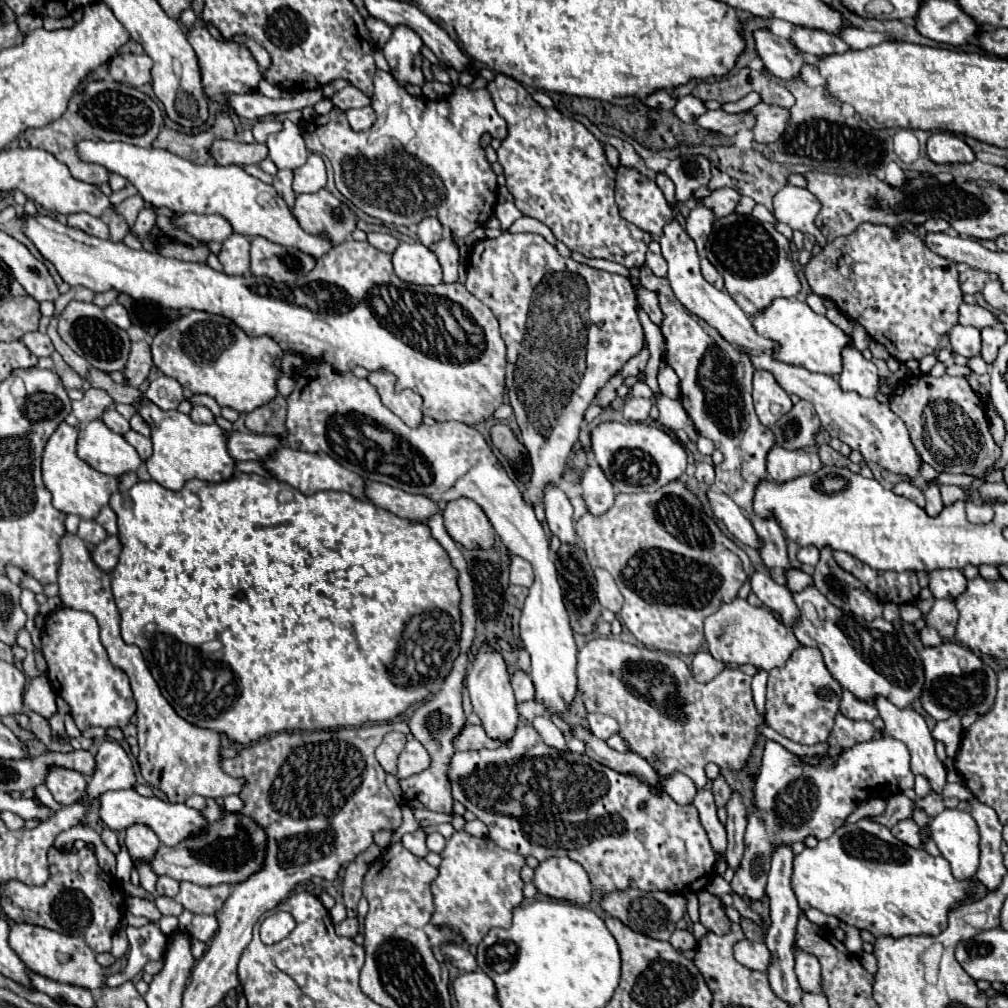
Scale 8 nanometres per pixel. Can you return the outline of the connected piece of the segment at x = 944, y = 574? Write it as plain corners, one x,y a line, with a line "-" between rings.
932,570
928,572
930,578
930,592
934,594
934,598
950,598
954,600
954,596
958,596
958,592
962,592
962,588
966,588
966,578
960,570

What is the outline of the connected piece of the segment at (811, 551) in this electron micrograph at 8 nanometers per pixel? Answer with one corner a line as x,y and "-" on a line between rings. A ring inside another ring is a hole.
810,546
810,548
800,548
800,550
798,550
798,560
800,560
802,564
806,564
806,566
816,566
818,558
820,558
820,550
814,548
814,546

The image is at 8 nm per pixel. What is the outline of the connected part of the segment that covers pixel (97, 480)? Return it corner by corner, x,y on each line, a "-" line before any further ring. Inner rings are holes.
62,422
44,448
42,476
44,476
44,486
52,494
54,508
58,508
64,514
76,514
84,520
92,520
108,504
110,496
118,490
118,480
114,476
106,476
90,468
84,460
80,460
76,454
76,440
78,440
78,428

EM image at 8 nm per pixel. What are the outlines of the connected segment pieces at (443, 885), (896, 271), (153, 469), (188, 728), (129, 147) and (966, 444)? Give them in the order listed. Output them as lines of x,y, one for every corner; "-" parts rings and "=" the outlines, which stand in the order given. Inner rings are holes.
456,832
442,850
442,864
432,882
434,914
430,924
436,928
450,928
468,946
478,946
486,932
494,926
508,928
512,910
524,900
520,870
526,864
524,856
498,848
490,838
476,838
468,832
=
858,226
852,234
840,236
834,242
826,244
826,248
808,262
806,280
814,294
834,300
834,304
842,312
862,324
870,338
880,342
898,362
922,360
926,354
934,354
942,336
954,324
958,324
958,304
962,304
962,290
958,284
956,264
928,250
926,244
906,228
900,228
898,234
894,234
894,230
886,226
-
842,256
850,256
854,262
850,276
844,276
840,272
838,260
=
138,404
138,414
150,426
152,440
152,456
146,460
146,470
154,482
168,490
180,490
188,480
200,478
206,482
222,482
234,474
234,458
226,452
226,432
218,424
196,424
190,416
177,410
160,410
158,406
=
66,532
60,542
60,562
58,562
58,596
66,608
82,610
92,614
100,626
100,640
108,652
110,662
126,672
130,678
130,688
134,692
134,700
138,704
138,766
144,780
162,790
166,798
174,804
184,802
192,794
200,794
204,798
226,798
230,794
240,794
246,786
246,778
232,778
222,768
220,756
220,734
214,730
198,728
184,718
180,718
168,700
162,696
156,680
152,678
142,652
138,646
126,644
120,636
120,612
114,604
110,574
100,570
90,556
90,548
76,534
=
80,140
76,144
76,152
80,156
80,160
84,162
92,162
92,164
102,164
108,172
120,174
124,176
132,186
136,186
136,190
140,192
140,196
150,202
152,206
166,206
170,208
174,214
178,212
196,212
196,214
220,214
222,218
226,218
232,226
234,232
244,234
244,236
262,236
270,242
282,244
282,246
294,246
306,254
310,254
312,258
322,258
330,248
332,242
328,238
324,238
322,234
308,234
298,220
294,220
294,214
290,212
290,208
286,206
286,202
274,192
274,188
270,184
260,182
258,178
246,174
240,166
230,164
230,166
216,166
216,164
194,164
178,154
172,154
168,150
160,150
160,148
140,148
134,144
126,144
126,142
104,142
104,140
=
930,374
906,376
896,384
890,396
890,410
904,420
916,452
936,472
970,474
982,478
1000,458
1000,448
988,430
984,404
970,388
966,378
934,378

